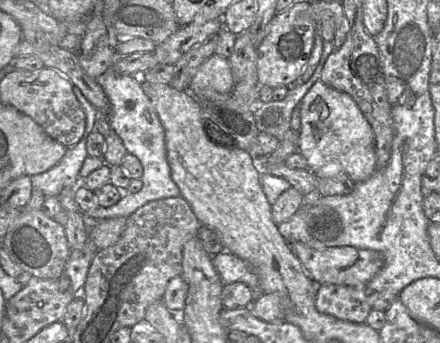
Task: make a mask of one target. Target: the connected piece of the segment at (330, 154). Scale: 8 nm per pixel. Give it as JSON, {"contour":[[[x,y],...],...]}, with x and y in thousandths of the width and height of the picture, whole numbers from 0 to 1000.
{"contour":[[[725,230],[693,274],[680,309],[684,367],[675,443],[695,461],[705,499],[732,513],[786,504],[807,534],[830,528],[855,501],[845,370],[793,274]]]}

